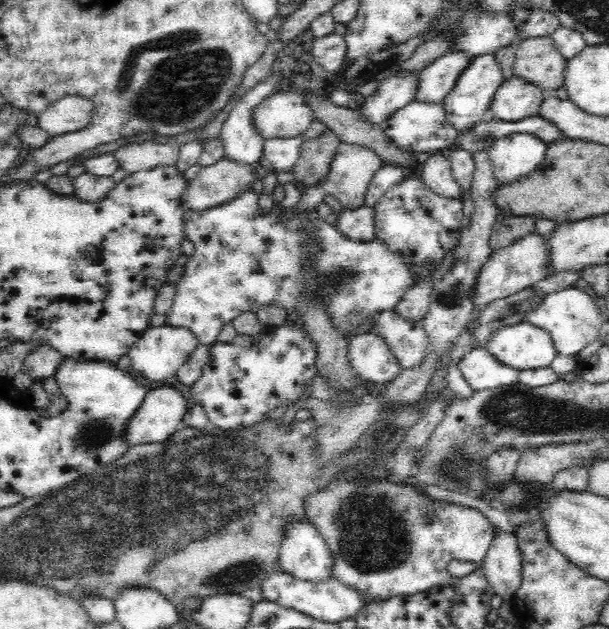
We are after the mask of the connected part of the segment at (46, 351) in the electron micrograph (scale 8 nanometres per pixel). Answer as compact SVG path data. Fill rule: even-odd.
M40 344L26 355L21 372L28 374L32 381L52 378L55 375L58 364L63 359L63 355L48 344Z

